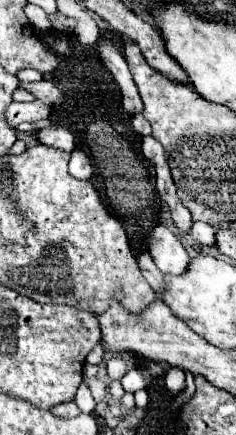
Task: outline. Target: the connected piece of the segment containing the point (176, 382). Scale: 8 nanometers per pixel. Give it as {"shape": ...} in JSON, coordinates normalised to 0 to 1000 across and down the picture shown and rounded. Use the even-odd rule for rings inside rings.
{"shape":[[[725,846],[699,864],[699,887],[725,906],[758,906],[784,897],[784,860],[767,846]]]}

